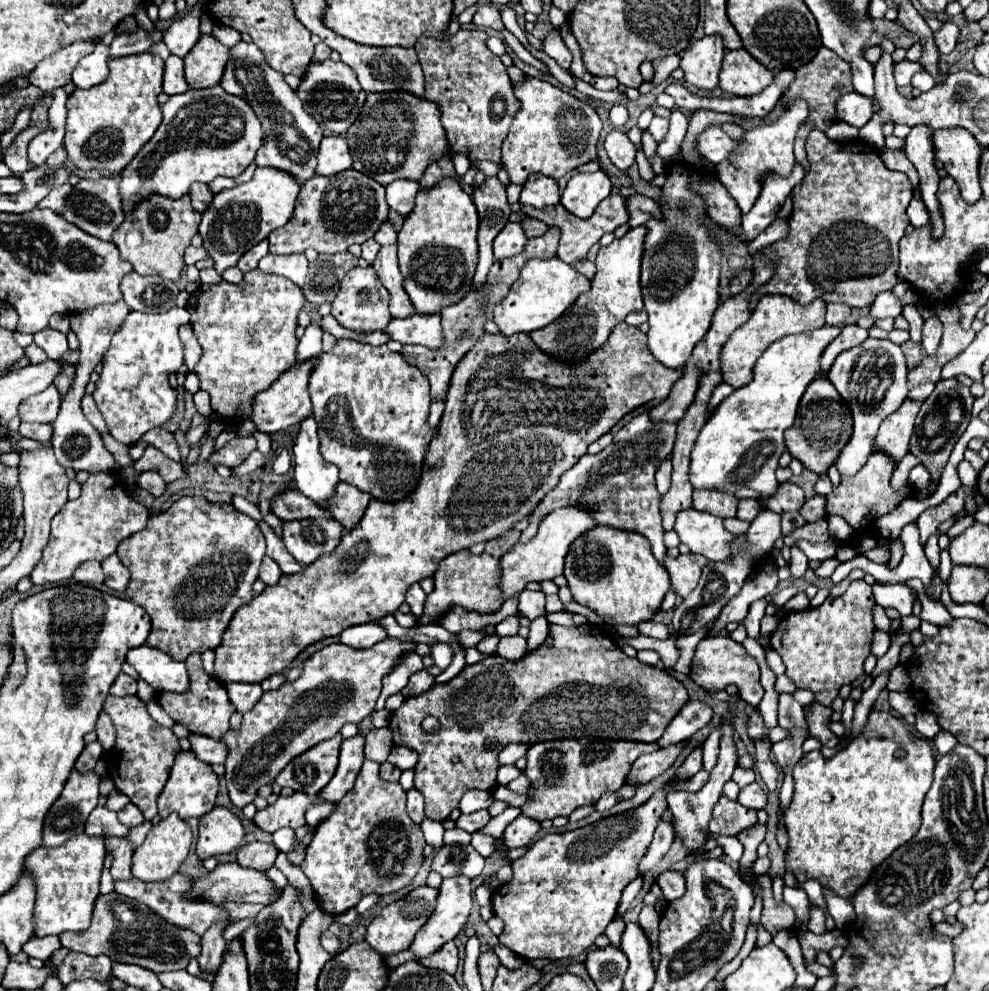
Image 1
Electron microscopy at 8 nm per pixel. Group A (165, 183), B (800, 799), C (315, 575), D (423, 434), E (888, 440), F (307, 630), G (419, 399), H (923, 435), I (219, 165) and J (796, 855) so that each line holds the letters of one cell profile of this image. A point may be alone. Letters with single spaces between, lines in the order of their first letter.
A I
B J
C F
D G
E
H

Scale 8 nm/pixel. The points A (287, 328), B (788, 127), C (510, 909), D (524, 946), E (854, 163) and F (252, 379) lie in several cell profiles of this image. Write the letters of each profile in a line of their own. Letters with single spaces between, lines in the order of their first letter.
A F
B
C D
E

